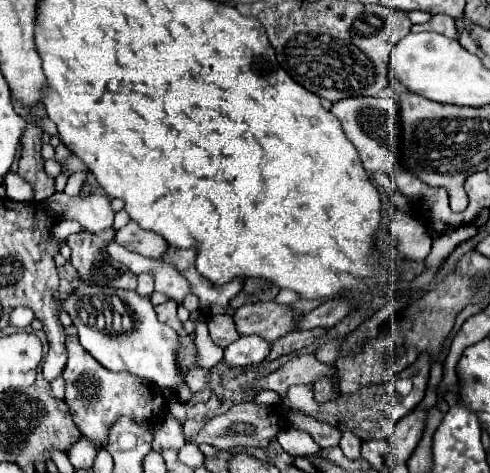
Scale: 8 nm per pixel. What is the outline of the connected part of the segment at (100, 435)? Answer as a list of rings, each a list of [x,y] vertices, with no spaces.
[[[78,336],[66,338],[66,350],[68,350],[68,362],[64,368],[64,380],[66,380],[64,400],[70,408],[70,414],[80,434],[92,440],[98,450],[106,450],[108,432],[120,416],[128,416],[138,424],[146,424],[146,422],[152,424],[152,416],[154,416],[154,424],[156,424],[160,412],[164,412],[166,408],[164,394],[156,384],[136,376],[128,376],[126,372],[120,374],[108,372],[104,366],[96,364],[96,360],[88,352],[84,352],[82,344],[78,342]]]

